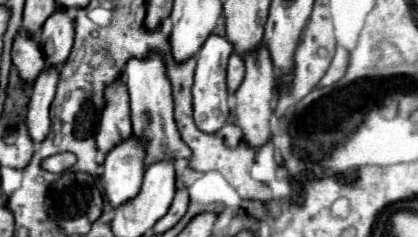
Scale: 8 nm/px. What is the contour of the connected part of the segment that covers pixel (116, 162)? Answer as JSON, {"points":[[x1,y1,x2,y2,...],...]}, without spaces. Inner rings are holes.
{"points":[[131,137,115,147,103,163,103,193,111,207,119,207,131,201,143,181,143,141]]}

